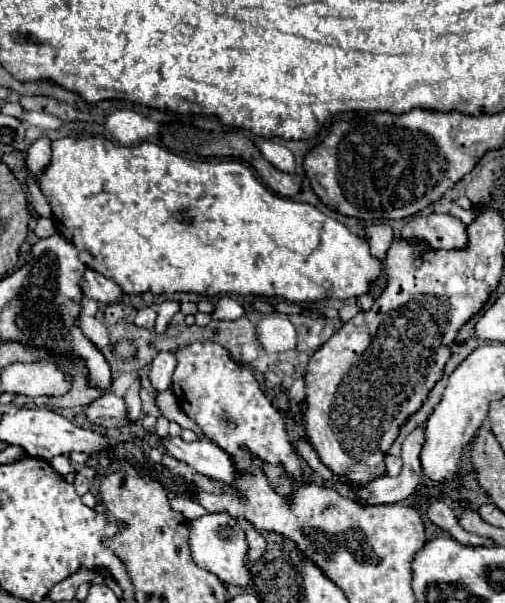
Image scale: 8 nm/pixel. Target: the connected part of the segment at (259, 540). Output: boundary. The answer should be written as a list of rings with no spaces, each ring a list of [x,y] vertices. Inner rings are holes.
[[[247,526],[247,528],[245,528],[245,534],[247,534],[247,544],[249,544],[247,556],[249,556],[251,562],[255,562],[255,560],[259,560],[259,558],[265,554],[267,542],[265,542],[265,538],[263,538],[253,526]]]

